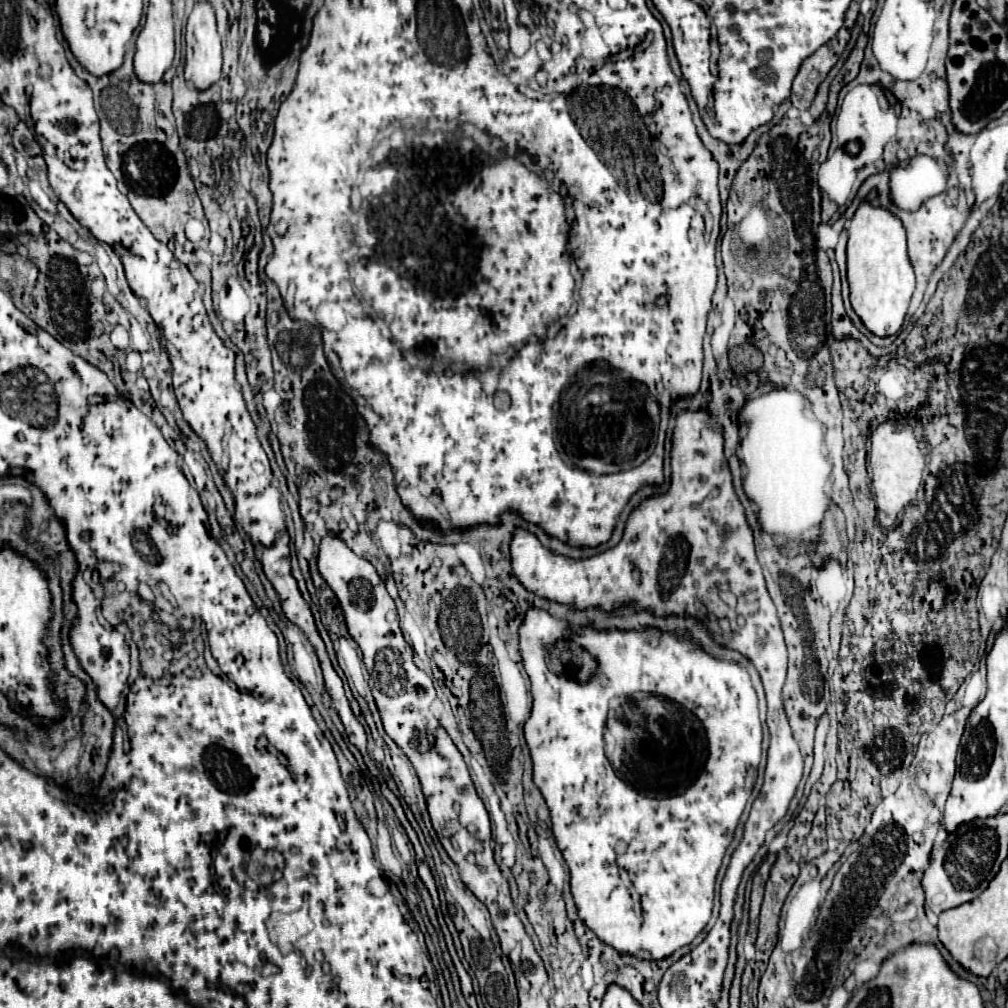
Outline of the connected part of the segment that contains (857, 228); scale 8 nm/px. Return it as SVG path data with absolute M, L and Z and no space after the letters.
M863 201L847 227L847 279L851 305L867 329L879 337L893 335L901 329L911 295L915 291L915 273L907 255L907 231L903 221L889 209L873 207Z

